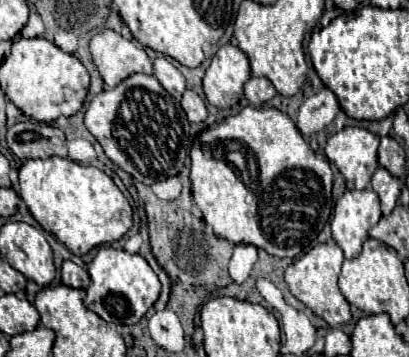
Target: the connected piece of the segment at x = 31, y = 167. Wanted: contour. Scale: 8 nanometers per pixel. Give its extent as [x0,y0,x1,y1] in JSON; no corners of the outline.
[19,158,133,256]

